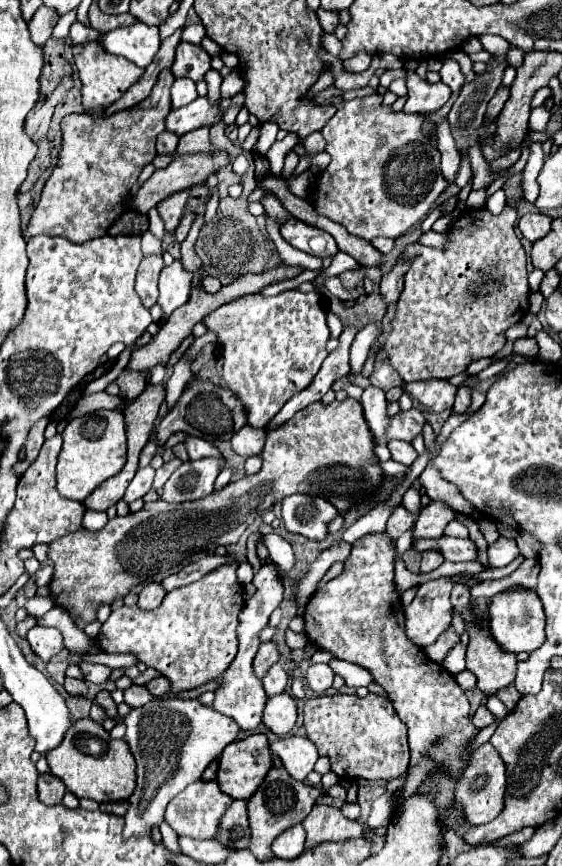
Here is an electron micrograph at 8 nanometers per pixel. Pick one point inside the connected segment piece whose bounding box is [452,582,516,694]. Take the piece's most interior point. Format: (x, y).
(495, 668)

